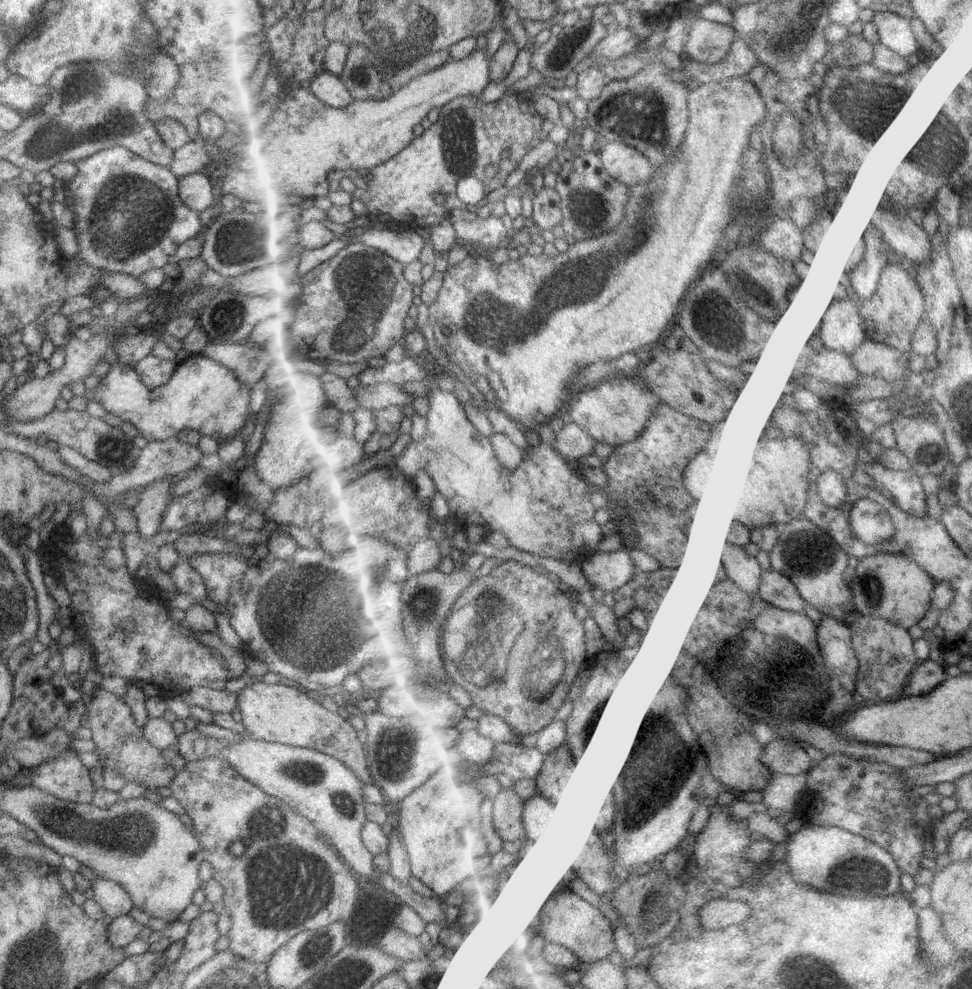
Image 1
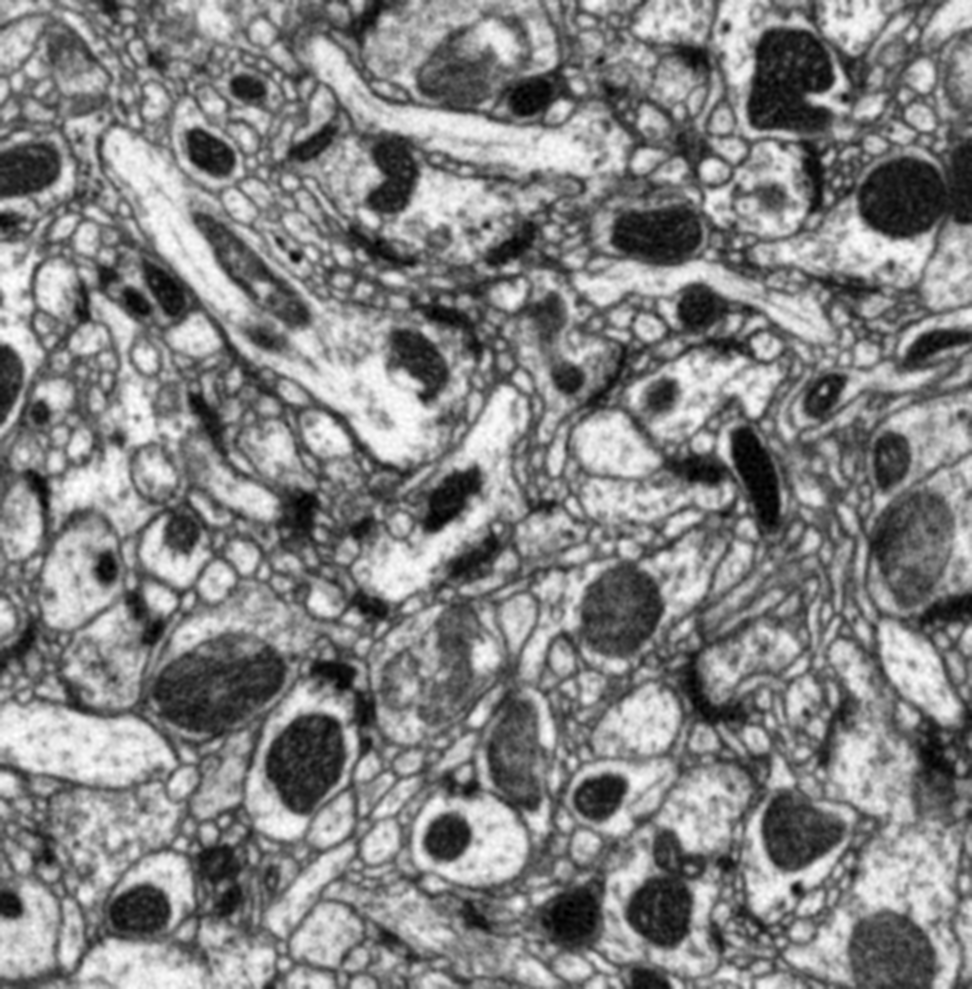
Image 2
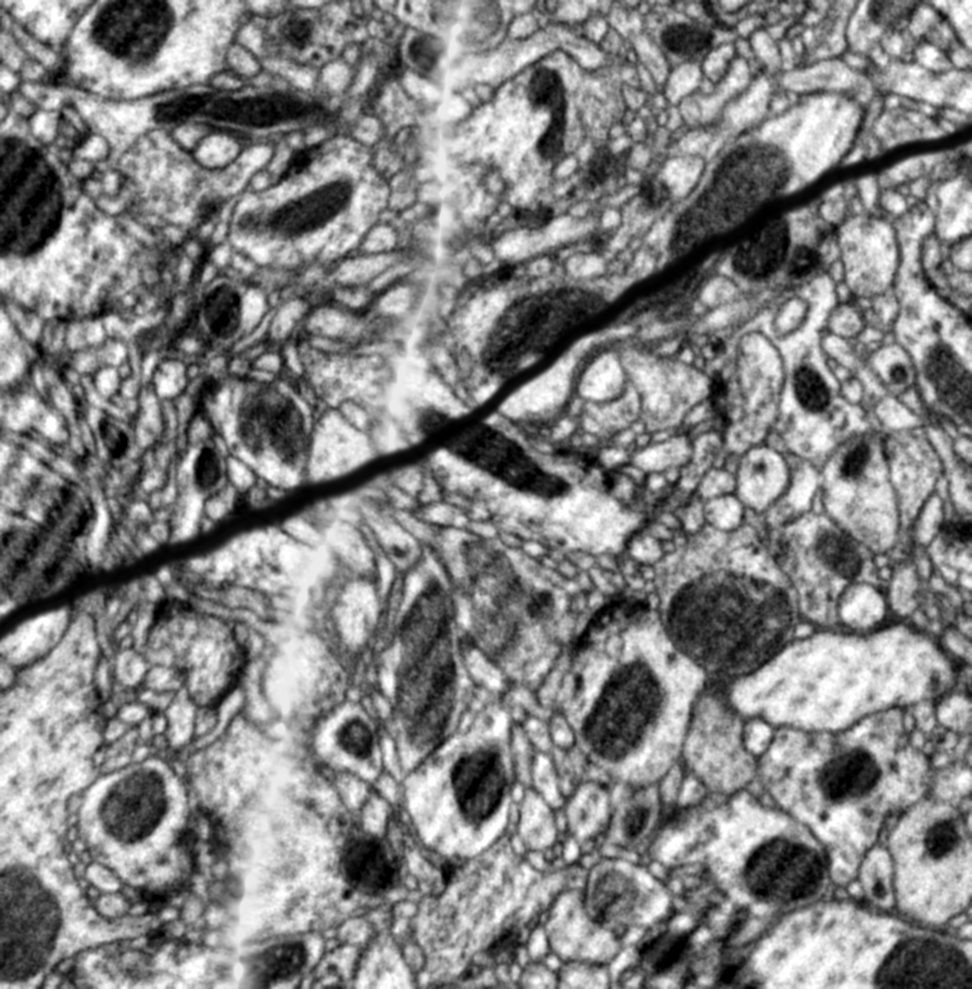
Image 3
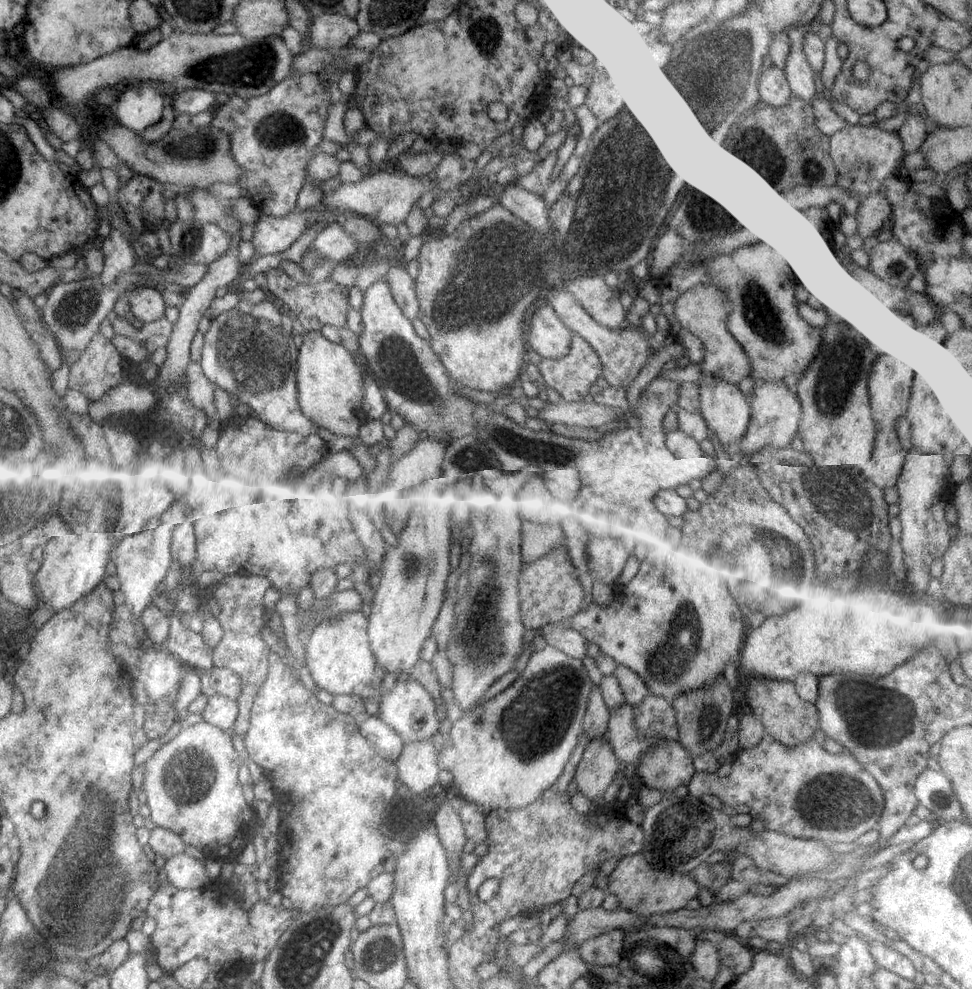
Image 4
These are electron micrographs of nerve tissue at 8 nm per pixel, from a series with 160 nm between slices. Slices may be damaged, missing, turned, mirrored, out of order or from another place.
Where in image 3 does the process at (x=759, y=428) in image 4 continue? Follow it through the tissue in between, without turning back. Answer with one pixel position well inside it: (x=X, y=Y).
(x=797, y=501)

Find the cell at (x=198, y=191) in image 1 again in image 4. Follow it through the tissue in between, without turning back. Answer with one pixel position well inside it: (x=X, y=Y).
(x=140, y=108)

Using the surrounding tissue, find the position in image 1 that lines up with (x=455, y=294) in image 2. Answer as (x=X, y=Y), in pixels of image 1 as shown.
(x=439, y=247)

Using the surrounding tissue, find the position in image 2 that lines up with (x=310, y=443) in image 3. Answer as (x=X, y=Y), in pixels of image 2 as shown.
(x=611, y=425)

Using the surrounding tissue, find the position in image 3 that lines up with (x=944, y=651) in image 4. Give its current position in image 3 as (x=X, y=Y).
(x=910, y=703)

